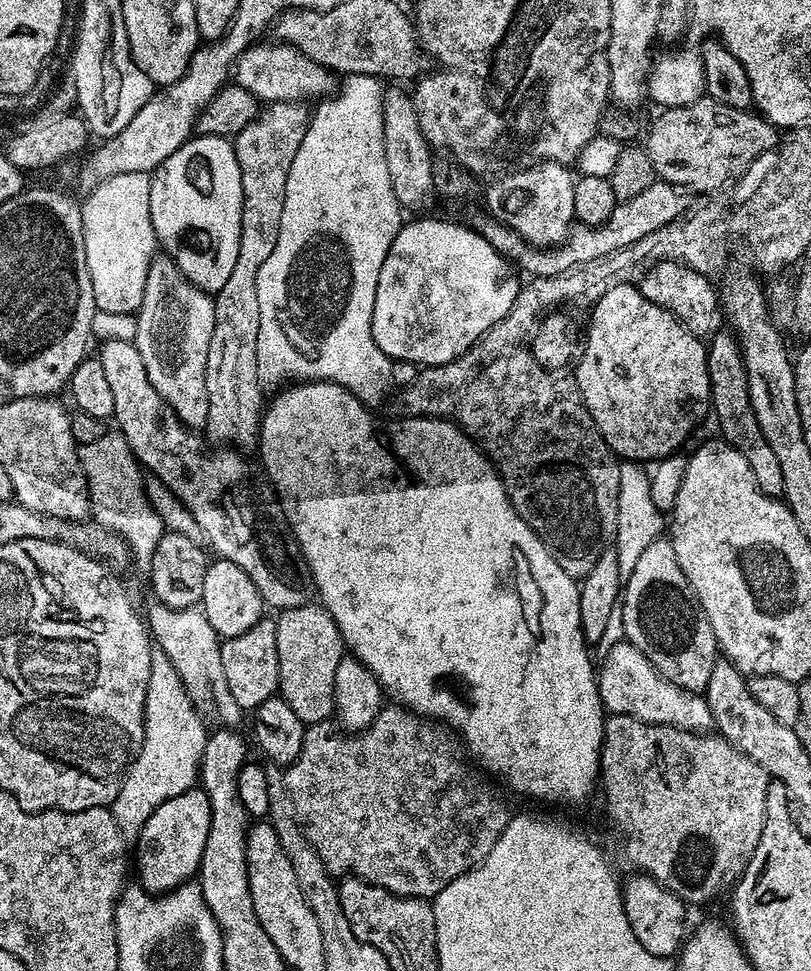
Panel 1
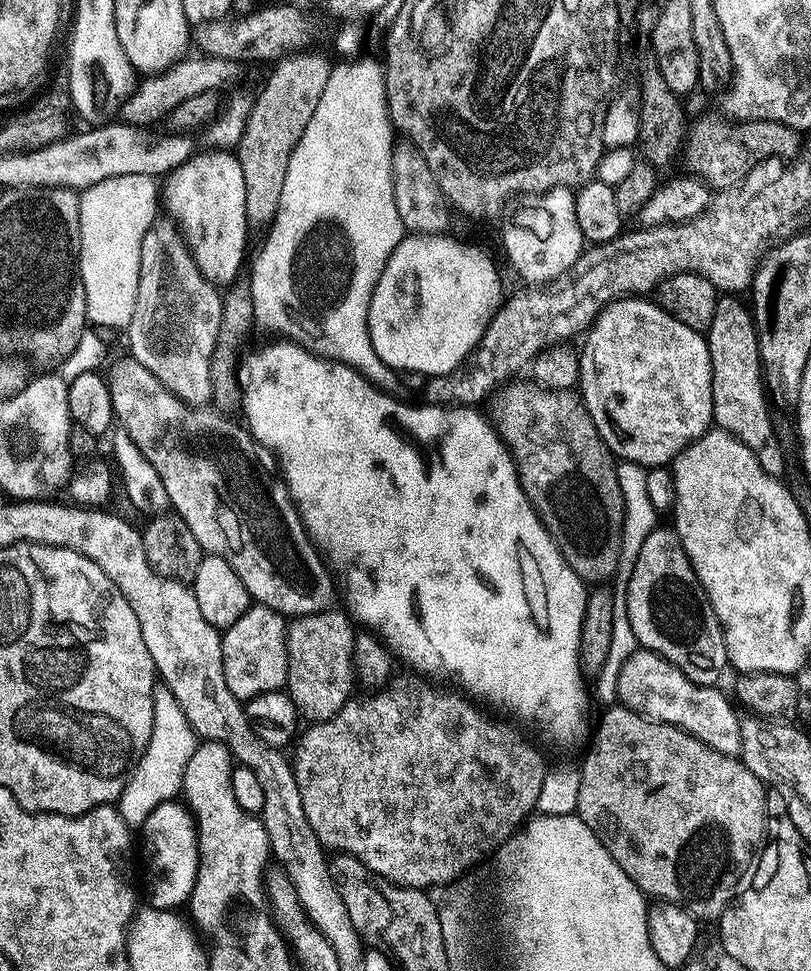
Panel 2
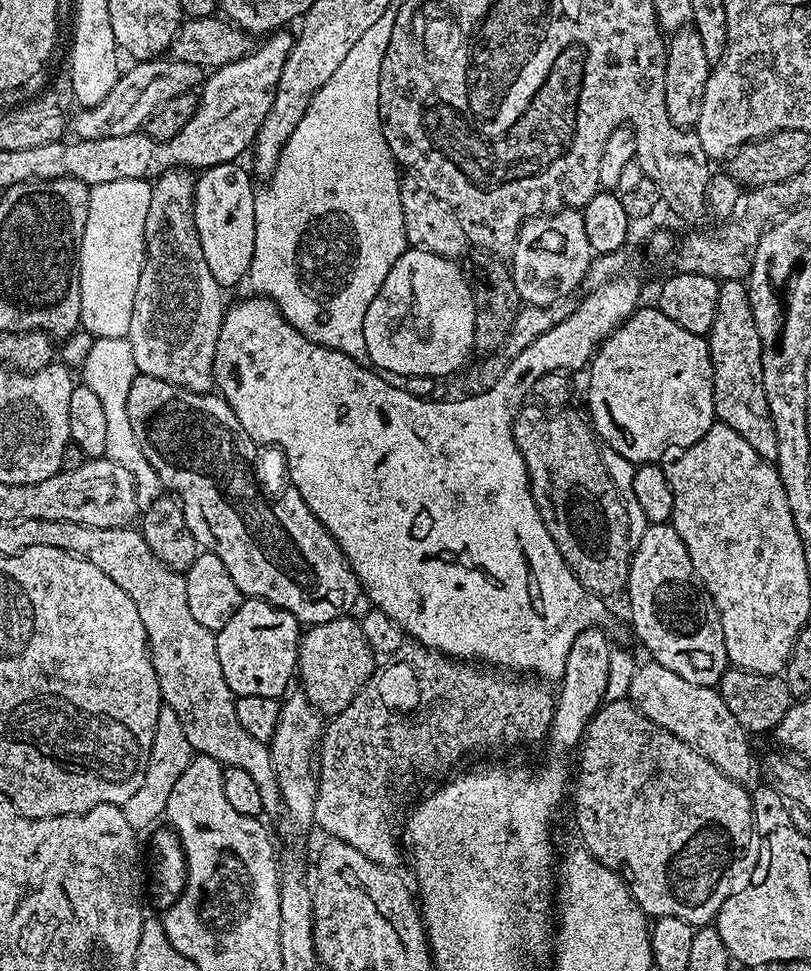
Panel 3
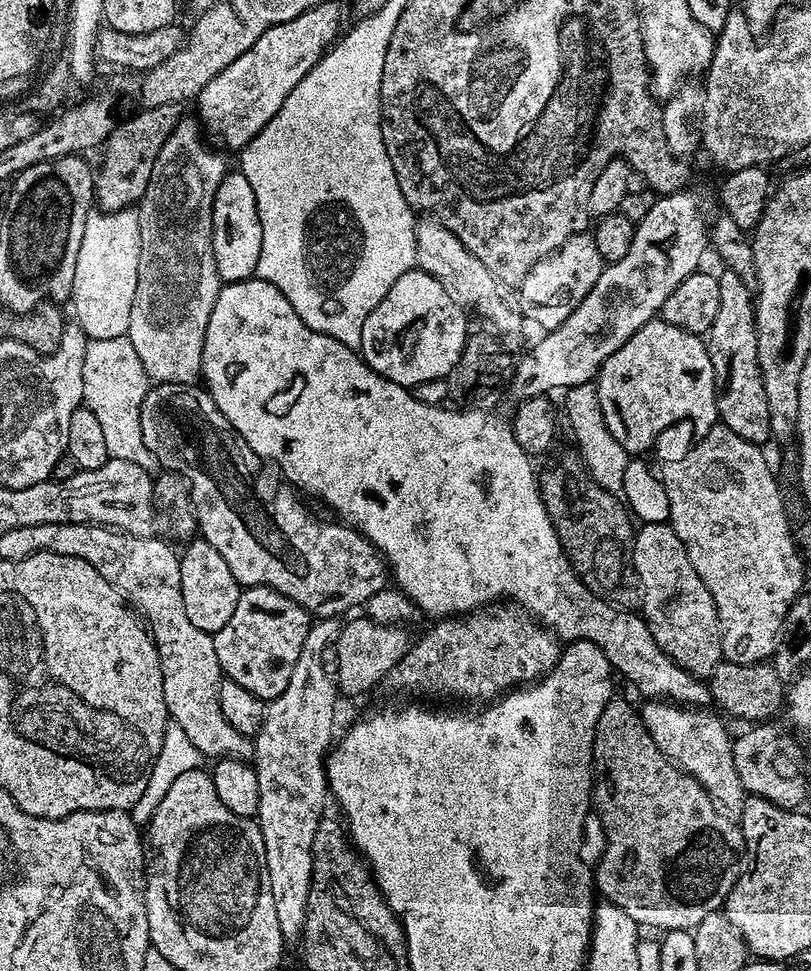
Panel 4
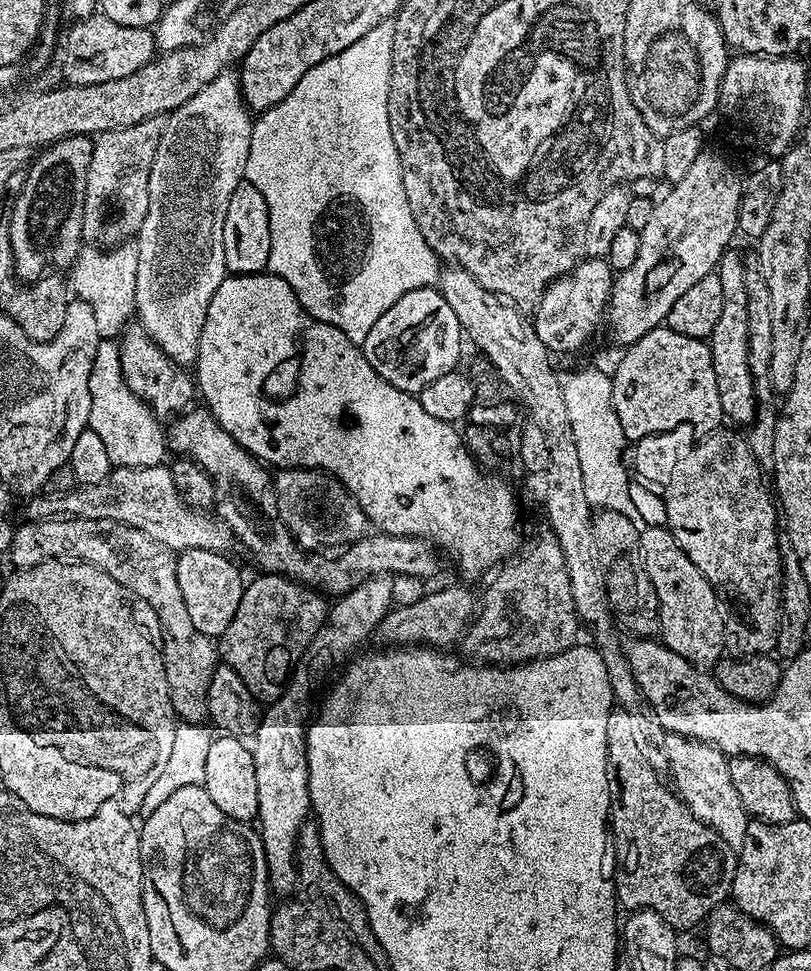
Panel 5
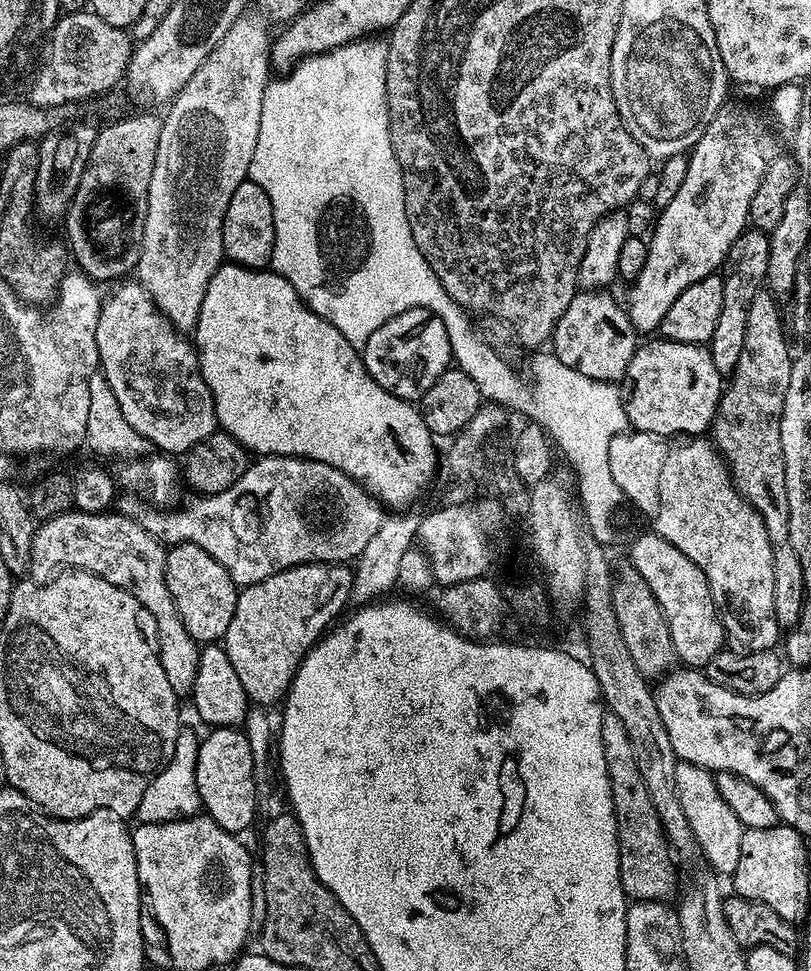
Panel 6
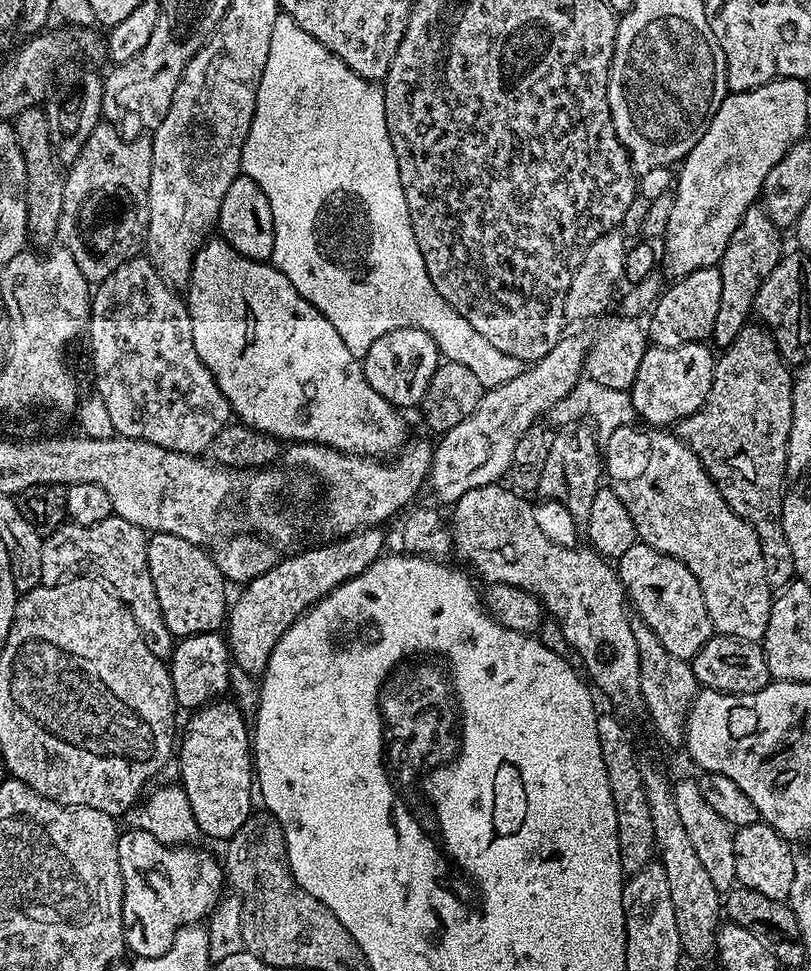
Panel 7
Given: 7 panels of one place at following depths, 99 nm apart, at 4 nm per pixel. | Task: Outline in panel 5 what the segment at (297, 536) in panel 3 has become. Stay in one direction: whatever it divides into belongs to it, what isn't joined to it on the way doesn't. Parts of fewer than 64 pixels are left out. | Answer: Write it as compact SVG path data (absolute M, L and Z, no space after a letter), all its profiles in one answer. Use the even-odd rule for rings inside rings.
M199 407L181 412L169 423L172 425L167 425L167 447L171 451L173 448L177 457L193 460L198 466L202 466L202 470L206 470L206 474L212 479L215 515L221 524L228 527L233 541L237 545L241 544L252 555L253 562L260 570L287 576L289 580L307 584L309 588L332 598L354 590L354 586L372 576L429 578L439 570L441 557L437 549L417 536L372 534L376 536L369 535L363 540L355 540L339 554L321 554L316 550L301 548L288 533L286 525L280 521L280 512L276 509L276 489L269 469L251 456L229 432L222 430L207 407Z

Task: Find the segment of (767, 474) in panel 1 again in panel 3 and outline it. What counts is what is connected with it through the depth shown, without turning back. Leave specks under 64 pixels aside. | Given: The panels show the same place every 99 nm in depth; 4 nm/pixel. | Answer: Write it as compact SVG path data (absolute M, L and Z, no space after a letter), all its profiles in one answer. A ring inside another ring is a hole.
M741 280L723 281L718 290L718 314L714 326L706 337L708 356L712 360L712 397L716 420L730 426L760 457L769 462L778 458L778 437L774 435L774 422L770 418L770 406L766 406L766 390L762 386L762 342L758 338L758 326L754 326L754 301L748 293L747 283Z

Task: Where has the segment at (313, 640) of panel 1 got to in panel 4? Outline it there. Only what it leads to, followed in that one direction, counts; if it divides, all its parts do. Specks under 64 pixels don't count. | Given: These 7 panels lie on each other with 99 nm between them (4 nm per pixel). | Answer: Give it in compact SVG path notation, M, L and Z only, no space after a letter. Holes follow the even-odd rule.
M364 614L349 624L345 623L334 641L334 679L339 691L343 695L345 692L348 696L360 696L363 692L370 691L379 680L383 681L406 654L410 643L408 631L404 626L382 626Z

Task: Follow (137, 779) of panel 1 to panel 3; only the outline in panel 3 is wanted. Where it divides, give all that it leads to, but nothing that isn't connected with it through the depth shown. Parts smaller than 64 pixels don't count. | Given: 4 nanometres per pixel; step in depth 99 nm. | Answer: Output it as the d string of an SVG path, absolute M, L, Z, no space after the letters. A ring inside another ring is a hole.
M161 707L153 748L150 750L150 762L144 765L144 784L138 786L138 790L134 790L134 794L130 794L130 798L126 798L122 806L126 822L130 822L132 828L151 829L156 824L155 820L159 821L163 817L166 802L170 798L170 790L174 790L174 782L178 782L178 774L182 774L182 770L190 766L193 755L190 742L186 742L186 733L182 730L182 722L178 722L178 714L174 714L172 708Z

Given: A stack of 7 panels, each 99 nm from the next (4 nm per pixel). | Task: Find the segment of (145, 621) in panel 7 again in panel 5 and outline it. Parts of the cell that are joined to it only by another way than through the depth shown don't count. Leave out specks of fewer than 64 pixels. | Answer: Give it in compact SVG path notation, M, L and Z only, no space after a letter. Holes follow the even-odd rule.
M61 515L59 518L28 518L25 521L25 524L15 525L12 545L6 553L7 559L12 559L11 567L16 570L33 568L48 560L92 564L110 574L114 582L124 587L125 593L145 600L160 623L159 643L162 645L168 697L173 710L183 723L203 725L208 720L208 690L218 663L218 648L212 645L215 644L213 637L194 630L186 602L182 602L176 556L171 550L142 534L142 530L134 530L118 520Z

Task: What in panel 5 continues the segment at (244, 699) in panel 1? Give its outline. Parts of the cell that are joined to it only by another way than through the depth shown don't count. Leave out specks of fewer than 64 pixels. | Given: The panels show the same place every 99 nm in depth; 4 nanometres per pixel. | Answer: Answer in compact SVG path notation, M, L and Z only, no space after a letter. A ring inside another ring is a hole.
M260 574L256 581L249 583L242 594L242 602L238 602L238 614L234 614L234 622L224 632L222 637L222 660L229 664L246 682L253 696L260 702L277 700L284 692L284 688L294 669L300 663L300 656L312 640L312 635L324 624L328 617L329 605L324 604L325 597L319 591L313 590L307 584L298 584L289 580L287 576L275 574Z

